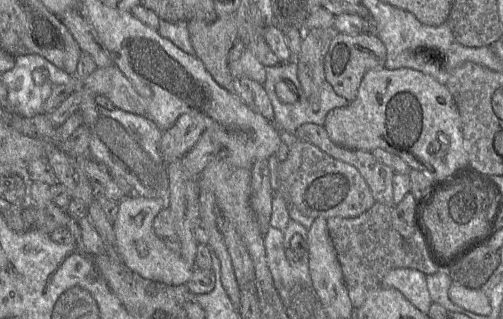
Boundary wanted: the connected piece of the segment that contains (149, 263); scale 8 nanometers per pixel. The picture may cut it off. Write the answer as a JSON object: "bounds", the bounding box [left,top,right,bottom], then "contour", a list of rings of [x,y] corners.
{"bounds":[112,194,194,286],"contour":[[[136,194],[127,195],[119,201],[117,217],[112,223],[115,249],[125,265],[143,278],[177,286],[186,284],[194,269],[182,259],[180,253],[170,250],[154,232],[153,220],[165,206],[165,199],[146,198]]]}

